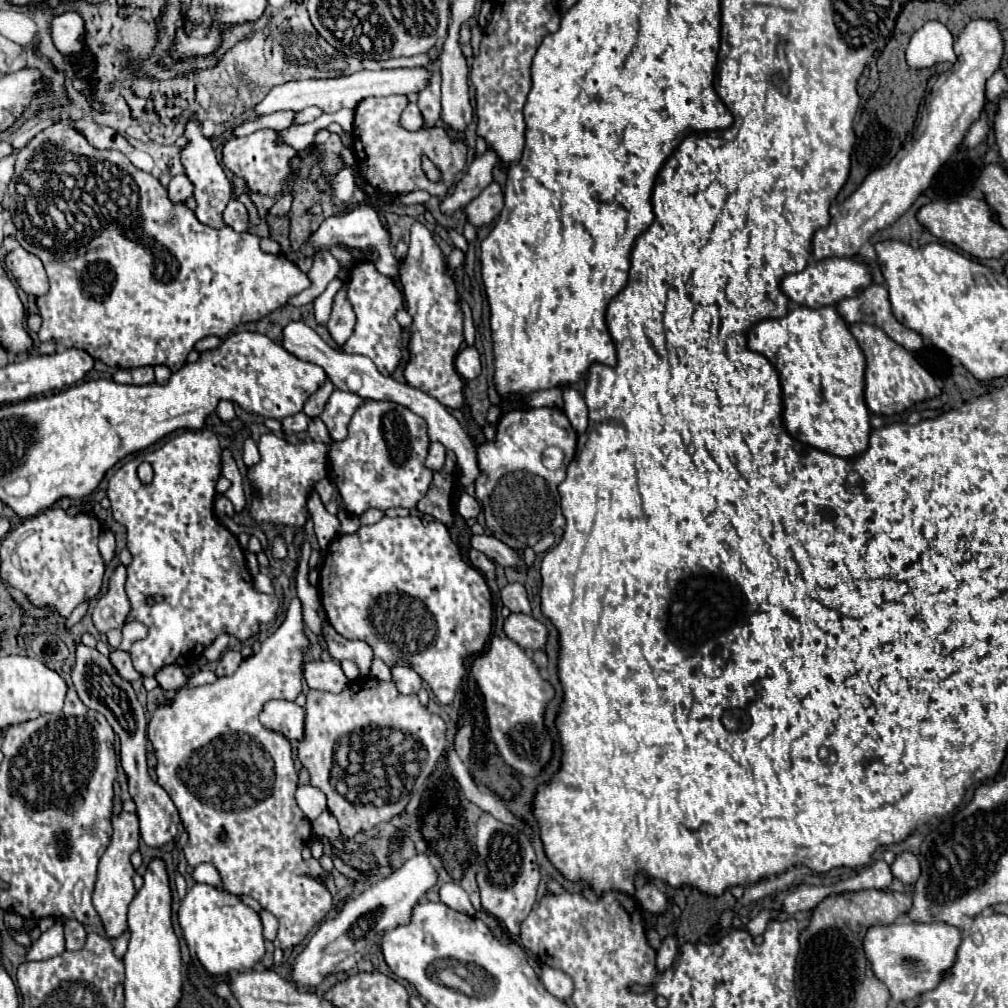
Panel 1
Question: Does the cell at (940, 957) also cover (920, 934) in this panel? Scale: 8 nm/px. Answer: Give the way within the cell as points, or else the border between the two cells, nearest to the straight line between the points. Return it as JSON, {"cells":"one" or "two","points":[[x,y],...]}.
{"cells":"one","points":[[928,947]]}

